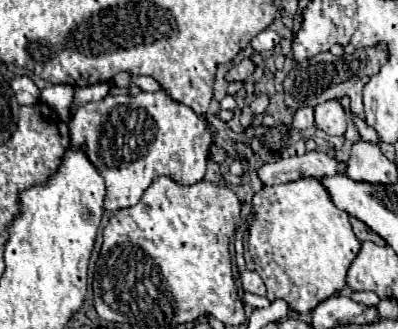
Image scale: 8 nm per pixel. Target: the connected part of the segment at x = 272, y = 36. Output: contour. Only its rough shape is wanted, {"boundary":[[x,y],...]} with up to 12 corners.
{"boundary":[[272,29],[254,37],[252,47],[276,47],[280,35]]}

